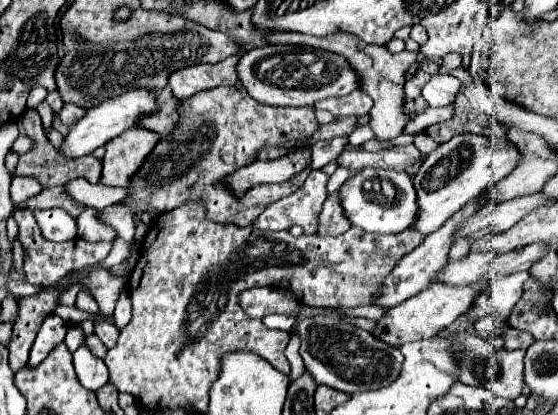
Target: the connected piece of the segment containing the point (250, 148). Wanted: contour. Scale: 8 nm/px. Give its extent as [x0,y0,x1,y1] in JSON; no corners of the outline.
[118,86,320,228]

